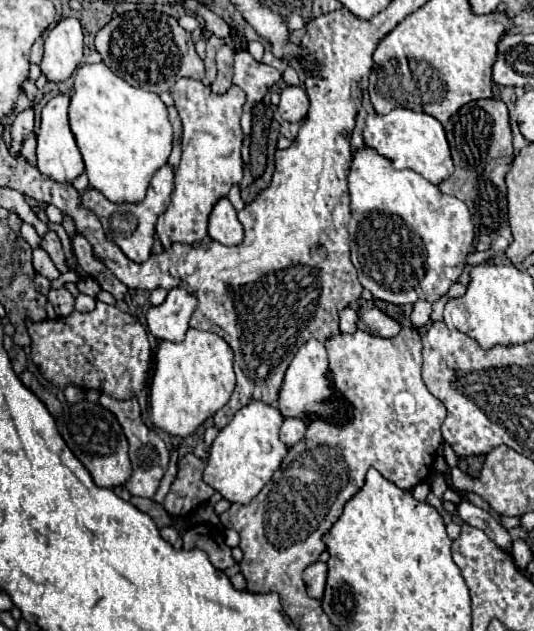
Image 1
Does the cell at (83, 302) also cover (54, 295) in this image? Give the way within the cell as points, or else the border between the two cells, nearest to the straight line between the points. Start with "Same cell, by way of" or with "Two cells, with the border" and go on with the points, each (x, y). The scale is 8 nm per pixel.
Two cells, with the border (64, 287), (68, 289), (70, 293), (73, 294), (74, 310)

